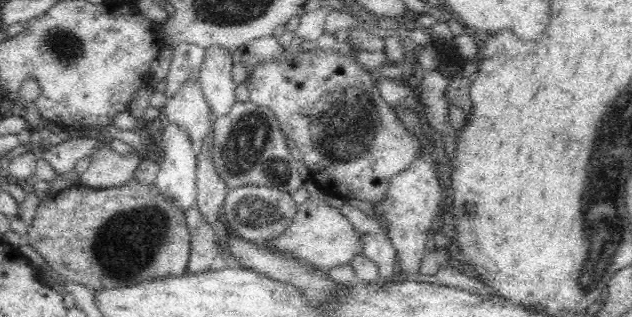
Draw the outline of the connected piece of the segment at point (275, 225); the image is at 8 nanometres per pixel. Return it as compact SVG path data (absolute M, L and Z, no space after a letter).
M243 185L228 188L221 214L227 229L245 241L264 242L279 237L295 217L298 205L291 194L264 185Z

